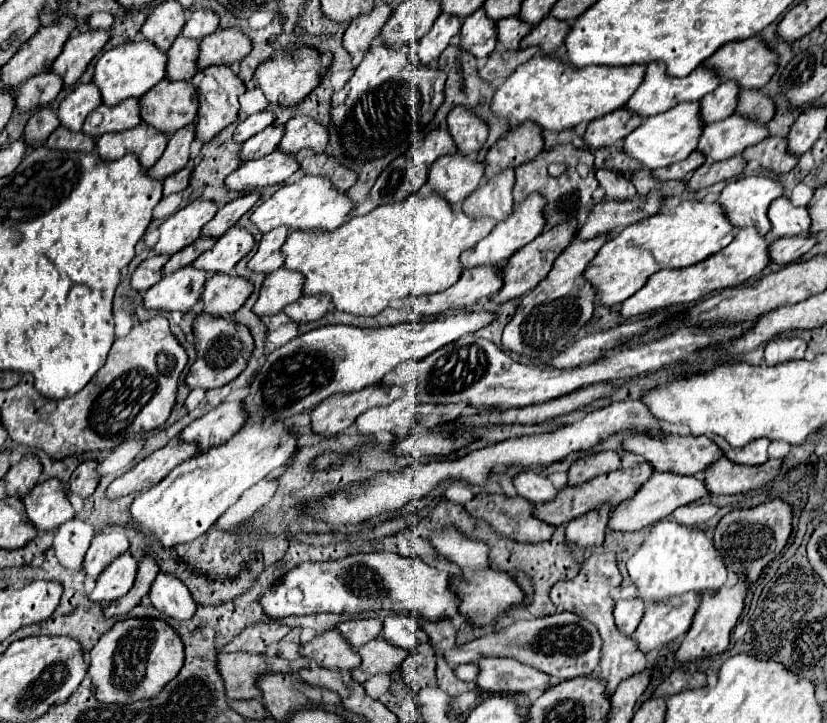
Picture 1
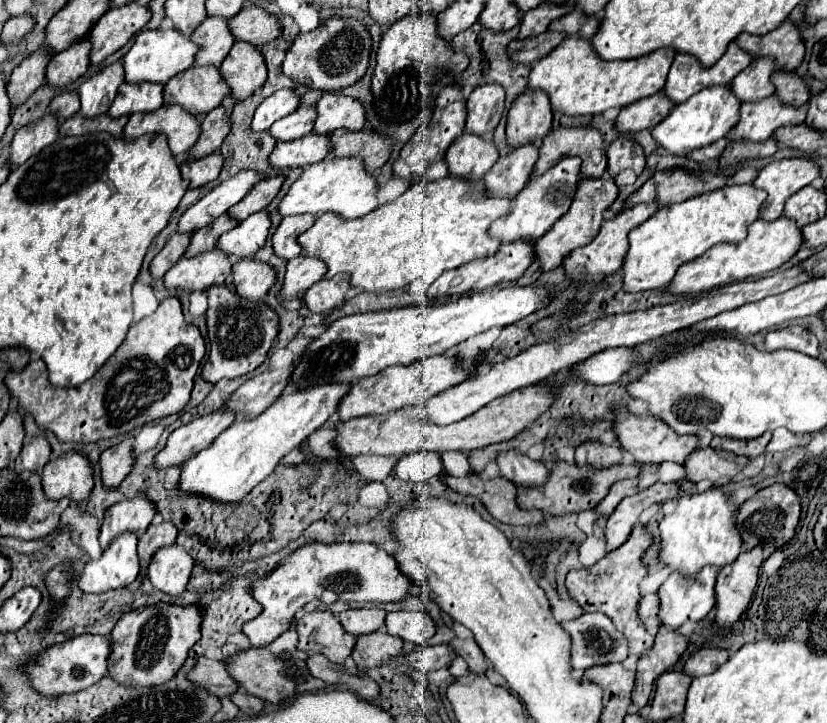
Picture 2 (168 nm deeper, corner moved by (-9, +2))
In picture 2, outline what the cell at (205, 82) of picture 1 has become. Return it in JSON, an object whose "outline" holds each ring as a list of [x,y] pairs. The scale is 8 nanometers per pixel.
{"outline":[[[235,42],[229,56],[223,60],[219,72],[231,86],[231,96],[237,102],[253,94],[267,80],[267,66],[261,48],[249,42]]]}

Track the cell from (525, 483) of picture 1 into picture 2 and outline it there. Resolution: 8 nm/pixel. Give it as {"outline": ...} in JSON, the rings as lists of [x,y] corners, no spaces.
{"outline":[[[507,450],[497,454],[497,466],[503,478],[519,486],[539,486],[549,476],[547,468],[541,462],[535,462],[517,450]]]}

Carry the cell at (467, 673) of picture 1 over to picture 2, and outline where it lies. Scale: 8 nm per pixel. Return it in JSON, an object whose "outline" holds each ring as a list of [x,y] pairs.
{"outline":[[[455,658],[451,664],[449,664],[449,674],[453,676],[453,678],[461,678],[461,676],[465,676],[465,674],[469,674],[469,666],[467,666],[467,662],[463,660],[463,658]]]}

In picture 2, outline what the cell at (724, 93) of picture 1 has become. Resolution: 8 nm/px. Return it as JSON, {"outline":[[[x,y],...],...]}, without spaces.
{"outline":[[[759,58],[753,60],[731,84],[733,92],[741,102],[755,102],[761,98],[767,98],[775,92],[775,86],[771,84],[771,72],[775,70],[773,58]]]}

